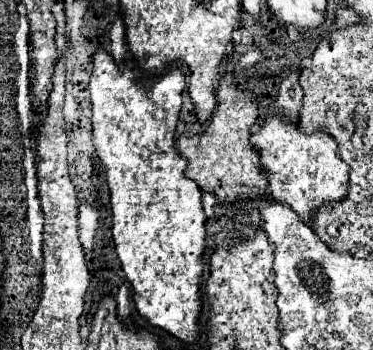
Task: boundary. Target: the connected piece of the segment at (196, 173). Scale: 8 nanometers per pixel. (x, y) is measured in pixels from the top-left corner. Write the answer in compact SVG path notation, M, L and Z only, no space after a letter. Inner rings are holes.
M232 71L222 75L216 97L218 105L208 121L208 127L198 135L186 133L178 137L178 153L190 163L186 175L192 177L204 191L214 193L220 203L258 199L268 187L268 181L260 171L260 155L248 139L250 129L260 115L258 97L252 91L244 91L236 83L236 75Z

